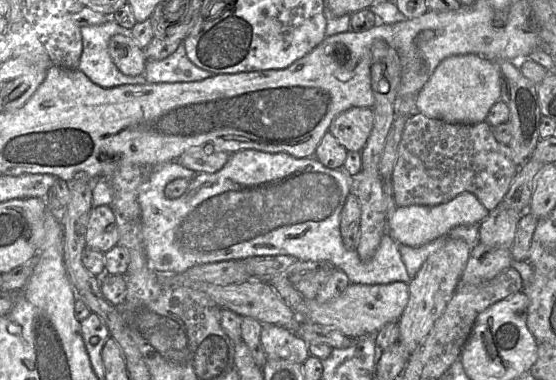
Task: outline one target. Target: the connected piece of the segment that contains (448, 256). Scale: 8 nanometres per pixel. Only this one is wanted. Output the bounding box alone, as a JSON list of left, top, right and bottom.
[398,239,472,354]

